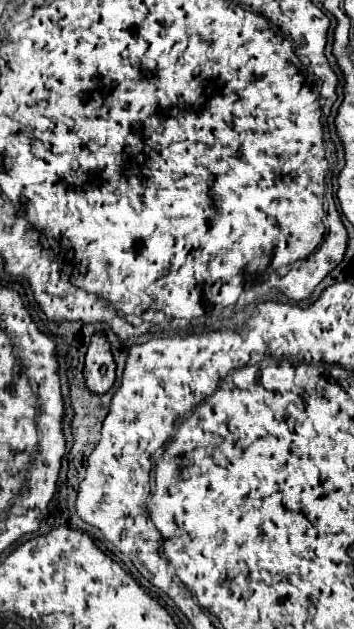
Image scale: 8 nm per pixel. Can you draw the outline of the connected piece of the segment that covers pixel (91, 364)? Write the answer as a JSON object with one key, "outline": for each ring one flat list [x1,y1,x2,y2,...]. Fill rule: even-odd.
{"outline":[[96,332,92,336,92,344,88,348,86,364,84,364,84,378,88,388,98,394,108,392,116,378,114,370,116,370,116,364,110,352,110,342,104,332]]}

